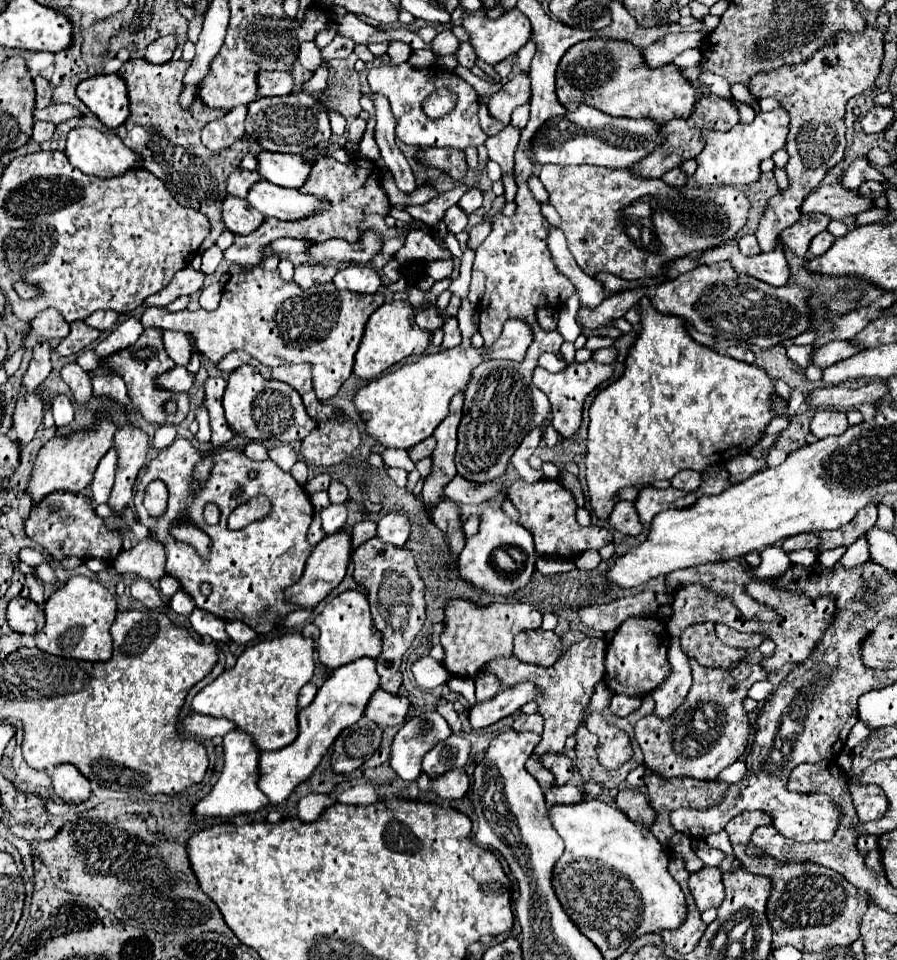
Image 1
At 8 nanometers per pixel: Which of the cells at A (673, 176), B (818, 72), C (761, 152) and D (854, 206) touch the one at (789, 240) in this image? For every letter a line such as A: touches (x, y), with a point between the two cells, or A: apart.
A: apart
B: touches (787, 228)
C: apart
D: touches (818, 213)

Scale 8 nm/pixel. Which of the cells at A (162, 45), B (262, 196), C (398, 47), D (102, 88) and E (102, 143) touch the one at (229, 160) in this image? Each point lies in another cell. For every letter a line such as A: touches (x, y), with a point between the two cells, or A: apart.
A: touches (153, 62)
B: apart
C: apart
D: touches (127, 97)
E: touches (130, 149)

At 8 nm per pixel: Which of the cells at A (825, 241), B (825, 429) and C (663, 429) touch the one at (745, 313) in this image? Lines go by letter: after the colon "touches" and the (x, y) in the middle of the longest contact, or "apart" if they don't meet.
A: apart
B: apart
C: touches (663, 312)

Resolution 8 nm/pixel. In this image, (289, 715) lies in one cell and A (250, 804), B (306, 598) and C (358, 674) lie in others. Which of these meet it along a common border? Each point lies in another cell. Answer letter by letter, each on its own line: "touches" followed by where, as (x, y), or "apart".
A: touches (249, 737)
B: apart
C: touches (291, 742)

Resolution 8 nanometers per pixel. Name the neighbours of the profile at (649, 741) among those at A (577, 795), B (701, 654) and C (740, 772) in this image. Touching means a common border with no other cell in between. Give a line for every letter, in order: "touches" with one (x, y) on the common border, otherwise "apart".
A: apart
B: touches (716, 667)
C: touches (726, 768)

